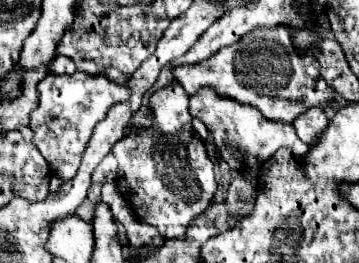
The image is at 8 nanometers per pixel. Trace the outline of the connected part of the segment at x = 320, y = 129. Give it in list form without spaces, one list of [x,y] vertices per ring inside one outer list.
[[[313,108],[313,112],[305,112],[305,116],[301,116],[293,122],[293,126],[297,130],[297,136],[309,146],[319,142],[319,138],[325,132],[327,124],[329,124],[329,120],[327,120],[325,112],[317,110],[317,108]]]

